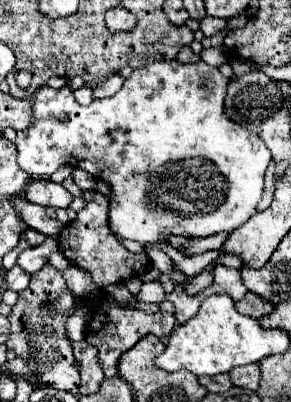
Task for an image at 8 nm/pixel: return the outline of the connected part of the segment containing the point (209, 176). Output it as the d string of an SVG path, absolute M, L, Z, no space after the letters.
M176 59L172 61L152 61L148 67L136 69L122 85L122 89L106 99L94 99L88 107L78 105L74 101L74 95L70 91L70 87L40 87L34 95L36 95L36 103L34 97L32 101L32 109L34 109L34 121L28 129L18 131L16 135L16 145L18 145L18 165L30 173L30 175L38 175L38 177L50 177L60 165L72 165L72 167L80 167L84 171L88 171L90 175L110 183L112 189L112 201L110 201L110 229L118 239L132 239L138 241L140 245L152 243L152 241L164 241L168 235L182 235L182 237L208 237L212 233L218 231L234 231L240 225L244 225L254 213L256 213L256 205L262 197L262 189L264 189L264 173L268 169L268 163L272 161L270 157L270 149L266 147L266 143L256 135L250 133L248 129L244 129L242 125L238 125L236 121L230 121L230 117L226 117L226 109L224 109L224 97L226 97L226 89L230 85L230 79L226 79L218 67L212 67L204 61L198 63L180 63Z

